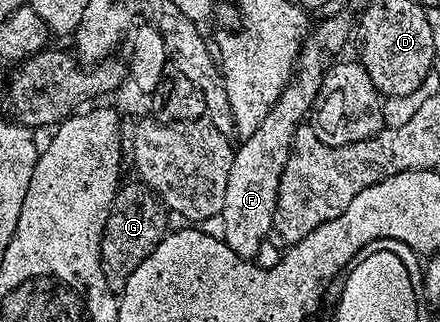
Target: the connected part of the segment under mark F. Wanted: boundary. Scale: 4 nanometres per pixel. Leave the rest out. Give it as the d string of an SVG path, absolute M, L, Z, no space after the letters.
M329 17L318 29L316 26L301 50L299 68L294 72L293 80L281 92L267 119L263 119L263 123L255 127L255 135L244 138L241 145L236 146L231 171L227 175L227 195L223 195L223 211L219 214L219 221L222 221L220 232L227 247L231 247L231 251L235 251L240 257L256 258L256 253L264 247L269 233L271 237L274 232L273 220L279 183L283 167L287 167L297 129L306 124L316 106L321 79L331 61L329 56L339 52L348 37L350 40L351 21L349 25L345 17Z

